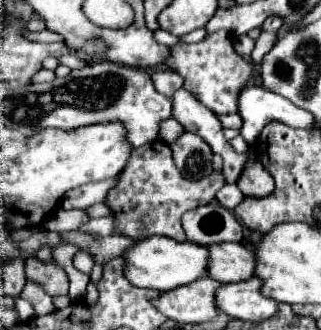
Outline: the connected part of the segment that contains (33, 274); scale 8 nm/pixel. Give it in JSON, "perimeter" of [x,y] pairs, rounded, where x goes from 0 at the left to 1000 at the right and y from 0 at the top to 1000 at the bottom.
{"perimeter":[[[97,773],[84,779],[78,827],[84,827],[84,845],[128,858],[153,894],[209,894],[215,839],[171,785],[128,791],[121,779]]]}

